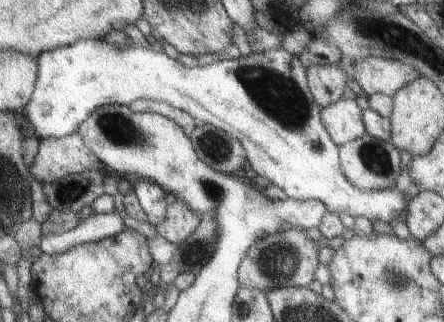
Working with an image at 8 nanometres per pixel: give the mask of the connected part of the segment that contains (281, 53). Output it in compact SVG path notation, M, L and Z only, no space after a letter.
M90 39L46 51L39 56L37 62L37 84L24 112L34 128L34 137L40 140L62 138L75 133L96 109L104 105L129 106L138 99L164 101L189 112L199 124L214 125L236 137L246 149L251 168L282 189L288 198L301 201L316 199L324 202L330 212L344 212L353 218L362 216L370 222L382 220L389 224L394 222L394 218L400 218L406 223L410 201L404 192L400 192L395 185L387 189L360 190L344 174L339 146L322 122L323 107L313 98L313 91L309 87L308 68L298 55L290 54L282 47L209 65L188 67L152 47L121 49L102 39Z

